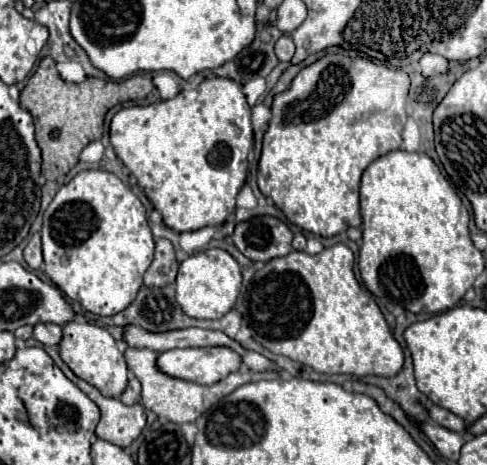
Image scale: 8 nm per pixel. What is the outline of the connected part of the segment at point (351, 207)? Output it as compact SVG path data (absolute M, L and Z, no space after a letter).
M325 54L323 58L319 58L317 62L313 62L311 66L305 66L293 80L291 88L283 94L277 94L273 98L273 106L271 106L271 120L269 120L269 128L265 132L265 138L263 138L263 152L261 152L261 160L259 160L259 176L257 176L257 184L259 184L259 190L273 198L275 206L287 216L287 220L315 236L321 236L321 238L331 238L335 234L341 234L341 232L347 232L347 228L359 228L361 226L361 212L359 212L359 184L361 184L361 176L365 172L365 168L375 162L377 158L385 156L387 152L393 152L393 150L399 150L401 144L403 144L403 138L401 138L401 132L403 132L403 126L405 126L405 120L407 120L407 112L405 112L405 106L407 106L407 92L409 92L409 76L403 72L403 70L391 70L387 68L385 64L375 64L371 62L369 58L349 58L349 56L343 56L343 54Z

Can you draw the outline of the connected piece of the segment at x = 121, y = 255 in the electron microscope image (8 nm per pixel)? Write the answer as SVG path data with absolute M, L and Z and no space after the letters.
M105 170L79 172L55 194L43 216L41 238L47 276L67 294L67 298L79 302L87 312L97 316L115 316L135 300L139 288L143 286L143 274L151 266L155 252L145 206L129 186Z

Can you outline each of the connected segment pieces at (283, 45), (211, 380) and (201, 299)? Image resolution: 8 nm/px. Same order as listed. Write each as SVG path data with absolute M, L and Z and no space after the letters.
M281 36L281 38L277 40L277 44L275 44L275 54L277 54L277 58L279 58L281 62L291 62L291 58L293 58L293 54L295 54L295 44L293 44L293 40L291 40L289 36Z
M227 346L175 348L161 352L157 366L161 372L197 384L215 384L241 368L241 354Z
M207 248L181 262L175 288L177 302L187 316L201 320L217 320L235 306L241 288L241 268L229 252L221 248Z

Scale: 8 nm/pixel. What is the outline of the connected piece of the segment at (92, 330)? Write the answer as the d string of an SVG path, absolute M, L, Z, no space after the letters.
M73 320L63 326L63 340L59 344L61 360L73 370L75 376L95 386L103 396L119 398L127 388L127 362L119 350L115 338L105 330L89 322Z

